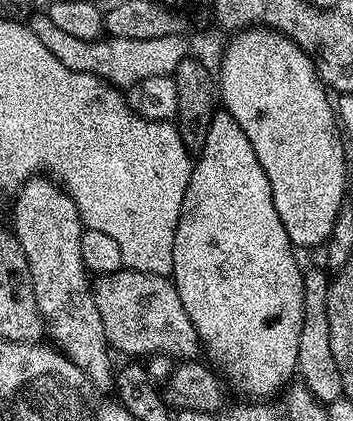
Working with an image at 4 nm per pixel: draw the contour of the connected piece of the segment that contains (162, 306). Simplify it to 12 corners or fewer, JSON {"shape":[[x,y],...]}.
{"shape":[[122,269],[91,290],[114,352],[189,361],[172,278]]}

